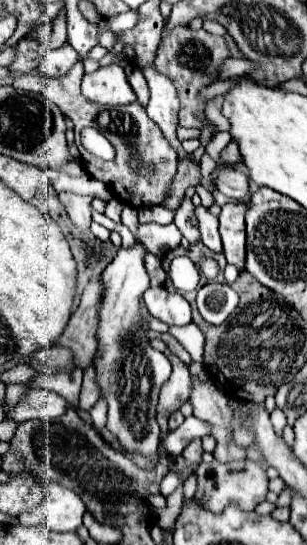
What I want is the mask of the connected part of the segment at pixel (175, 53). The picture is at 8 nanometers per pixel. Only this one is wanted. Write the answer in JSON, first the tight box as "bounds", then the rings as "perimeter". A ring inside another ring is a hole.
{"bounds":[155,25,229,129],"perimeter":[[[179,25],[161,39],[159,49],[157,49],[157,57],[155,57],[155,69],[161,75],[169,77],[177,89],[179,103],[181,103],[181,107],[179,107],[179,125],[181,127],[203,129],[201,121],[195,117],[197,111],[201,111],[201,113],[205,111],[205,101],[199,99],[199,91],[205,85],[217,81],[217,73],[227,57],[229,57],[229,51],[227,51],[225,39],[211,35],[205,29],[193,31],[191,27]]]}

